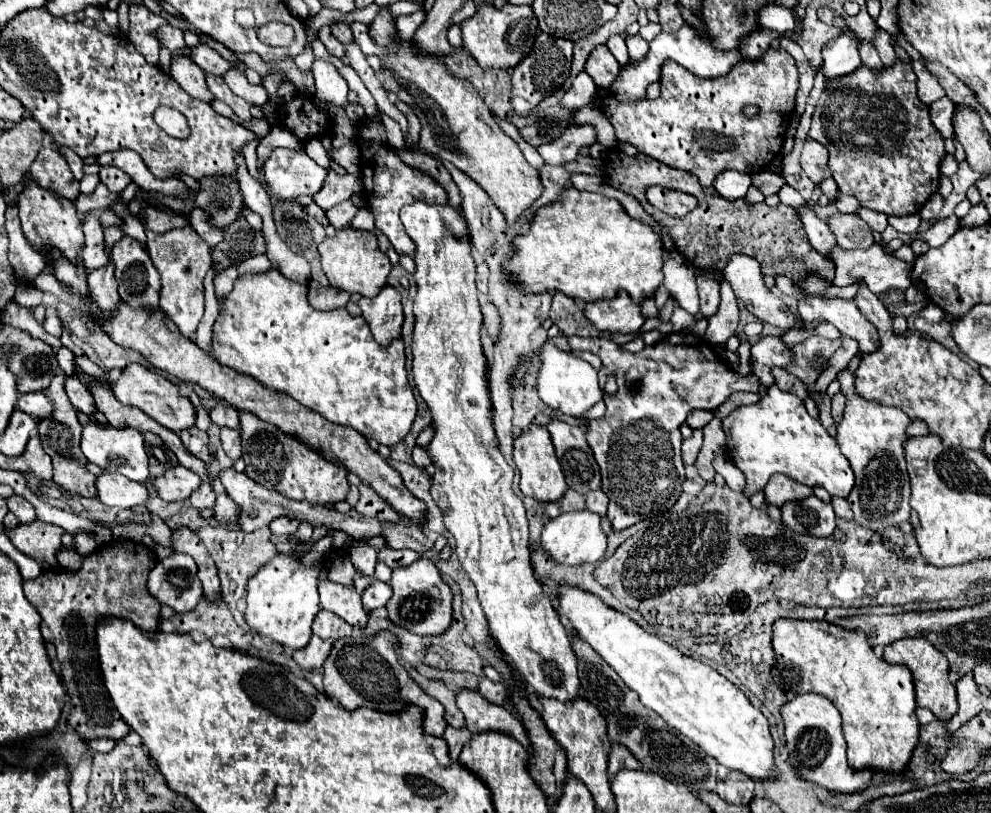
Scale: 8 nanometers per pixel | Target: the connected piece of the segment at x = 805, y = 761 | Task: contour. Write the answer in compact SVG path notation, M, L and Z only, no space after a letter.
M802 693L796 695L792 701L784 703L782 719L786 725L786 747L790 753L790 759L798 765L804 765L802 777L810 783L822 785L832 793L844 793L852 795L870 785L872 771L854 771L846 763L846 741L842 735L842 717L838 709L818 693Z

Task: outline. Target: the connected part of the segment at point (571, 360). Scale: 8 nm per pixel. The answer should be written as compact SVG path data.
M544 343L542 345L542 367L538 375L538 395L554 411L570 415L574 419L582 419L582 415L590 411L596 401L602 399L602 391L598 387L598 371L590 363L560 351L552 343Z

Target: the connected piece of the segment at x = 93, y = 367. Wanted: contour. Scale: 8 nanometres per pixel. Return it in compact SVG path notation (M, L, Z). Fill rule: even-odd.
M76 356L75 361L84 372L94 377L100 377L104 373L104 371L100 367L98 367L95 363L91 362L85 356Z

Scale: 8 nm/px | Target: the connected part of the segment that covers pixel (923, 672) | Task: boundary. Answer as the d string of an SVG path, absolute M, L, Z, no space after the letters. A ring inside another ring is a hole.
M900 639L884 647L884 661L892 665L904 665L910 669L914 687L916 687L916 703L918 707L930 709L940 721L952 719L958 711L956 703L956 687L948 679L948 659L926 639Z

